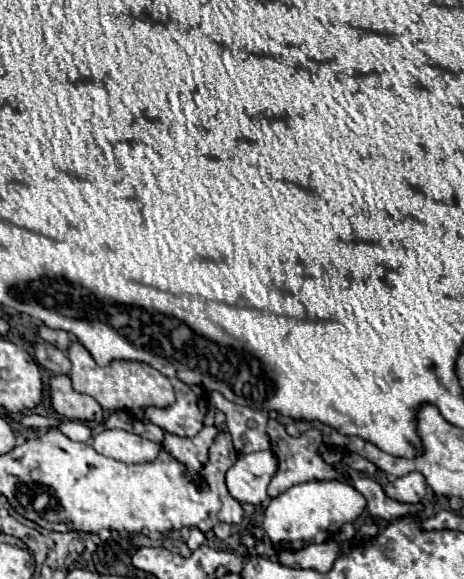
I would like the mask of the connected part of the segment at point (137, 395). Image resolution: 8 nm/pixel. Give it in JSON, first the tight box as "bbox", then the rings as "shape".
{"bbox":[67,341,175,413],"shape":[[[73,341],[67,349],[67,357],[71,361],[71,381],[73,381],[73,389],[85,395],[91,395],[103,409],[107,411],[127,411],[133,413],[139,407],[167,407],[175,401],[173,395],[173,385],[169,383],[169,379],[159,373],[157,369],[153,369],[147,363],[139,363],[139,361],[111,361],[107,367],[99,367],[91,353],[79,343]]]}

